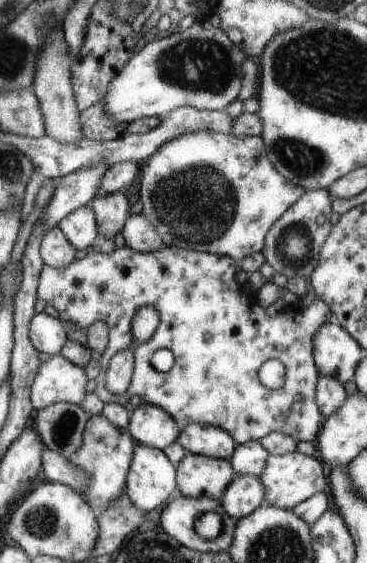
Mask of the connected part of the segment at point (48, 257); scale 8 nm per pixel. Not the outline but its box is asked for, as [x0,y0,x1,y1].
[40,225,76,268]

